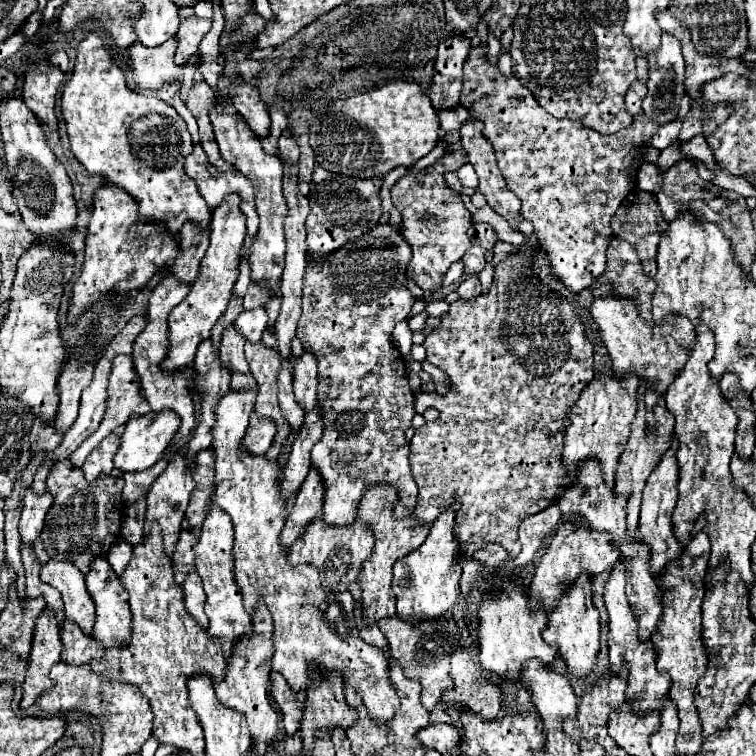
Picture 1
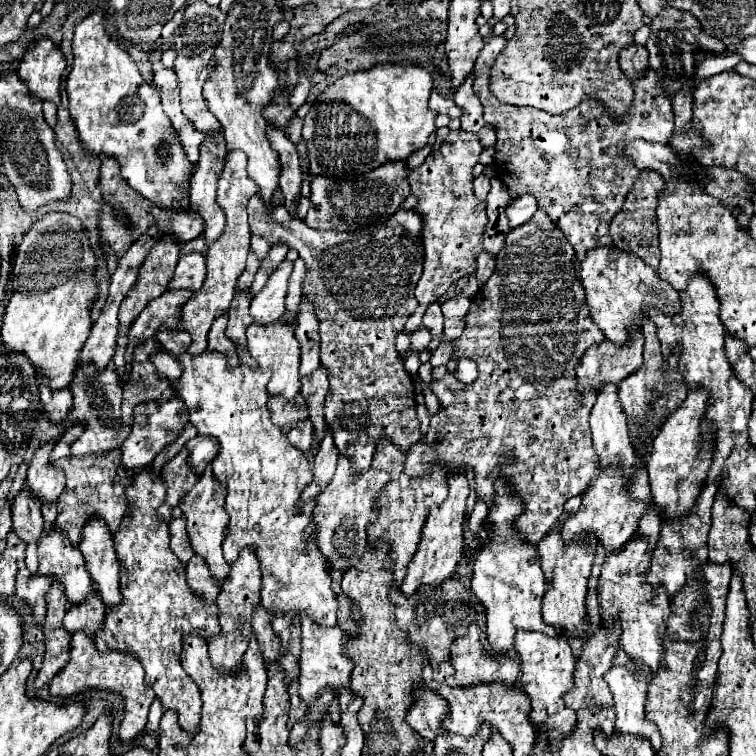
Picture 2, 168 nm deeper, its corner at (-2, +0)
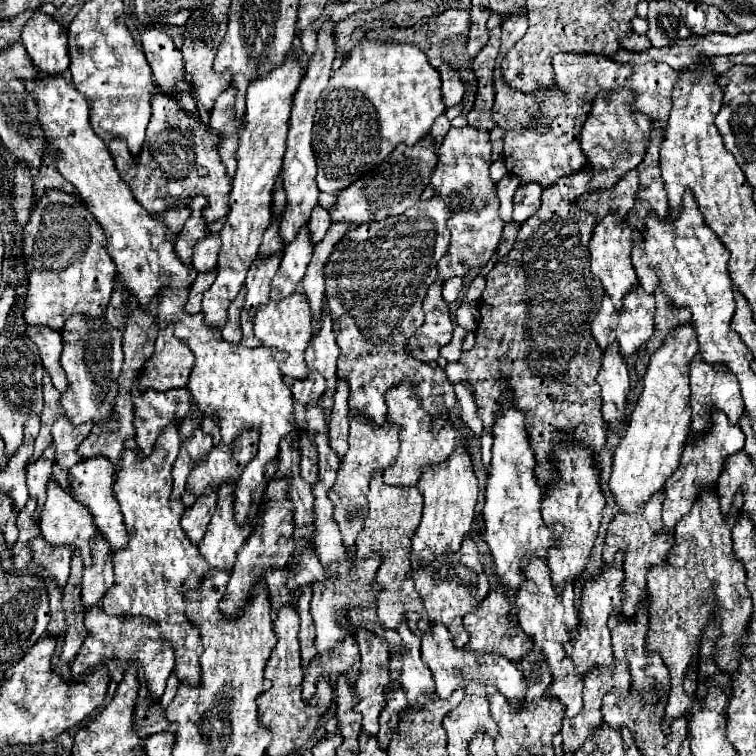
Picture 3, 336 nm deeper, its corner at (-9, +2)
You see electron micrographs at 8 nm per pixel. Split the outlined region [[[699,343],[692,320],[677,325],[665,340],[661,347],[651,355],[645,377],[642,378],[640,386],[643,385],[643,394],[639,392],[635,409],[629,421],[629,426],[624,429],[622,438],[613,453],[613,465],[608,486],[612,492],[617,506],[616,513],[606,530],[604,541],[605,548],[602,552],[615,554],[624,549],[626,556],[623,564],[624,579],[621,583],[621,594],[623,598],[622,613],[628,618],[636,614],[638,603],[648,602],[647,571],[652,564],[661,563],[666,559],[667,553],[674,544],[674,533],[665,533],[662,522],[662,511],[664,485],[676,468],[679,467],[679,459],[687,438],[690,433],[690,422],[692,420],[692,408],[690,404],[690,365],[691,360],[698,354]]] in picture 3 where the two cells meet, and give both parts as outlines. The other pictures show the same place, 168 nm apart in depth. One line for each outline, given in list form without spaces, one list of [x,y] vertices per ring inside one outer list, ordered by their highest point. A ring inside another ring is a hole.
[[[688,320],[684,324],[677,325],[677,328],[674,328],[665,337],[662,346],[651,355],[645,377],[640,383],[640,386],[643,385],[643,394],[639,392],[629,426],[624,429],[622,438],[613,453],[613,465],[608,486],[618,511],[636,514],[655,492],[664,489],[667,479],[674,475],[676,468],[679,467],[681,453],[691,434],[692,408],[689,373],[691,360],[695,354],[698,354],[698,351],[698,336],[692,320]]]
[[[662,489],[655,492],[645,502],[645,506],[639,509],[636,514],[627,514],[616,510],[606,530],[605,548],[603,548],[602,552],[615,554],[620,549],[624,549],[626,553],[623,564],[624,579],[621,583],[621,594],[623,598],[622,613],[628,618],[632,618],[636,614],[638,603],[648,602],[647,571],[652,564],[664,561],[674,544],[674,533],[665,533],[663,527],[662,511],[664,498],[664,489]]]

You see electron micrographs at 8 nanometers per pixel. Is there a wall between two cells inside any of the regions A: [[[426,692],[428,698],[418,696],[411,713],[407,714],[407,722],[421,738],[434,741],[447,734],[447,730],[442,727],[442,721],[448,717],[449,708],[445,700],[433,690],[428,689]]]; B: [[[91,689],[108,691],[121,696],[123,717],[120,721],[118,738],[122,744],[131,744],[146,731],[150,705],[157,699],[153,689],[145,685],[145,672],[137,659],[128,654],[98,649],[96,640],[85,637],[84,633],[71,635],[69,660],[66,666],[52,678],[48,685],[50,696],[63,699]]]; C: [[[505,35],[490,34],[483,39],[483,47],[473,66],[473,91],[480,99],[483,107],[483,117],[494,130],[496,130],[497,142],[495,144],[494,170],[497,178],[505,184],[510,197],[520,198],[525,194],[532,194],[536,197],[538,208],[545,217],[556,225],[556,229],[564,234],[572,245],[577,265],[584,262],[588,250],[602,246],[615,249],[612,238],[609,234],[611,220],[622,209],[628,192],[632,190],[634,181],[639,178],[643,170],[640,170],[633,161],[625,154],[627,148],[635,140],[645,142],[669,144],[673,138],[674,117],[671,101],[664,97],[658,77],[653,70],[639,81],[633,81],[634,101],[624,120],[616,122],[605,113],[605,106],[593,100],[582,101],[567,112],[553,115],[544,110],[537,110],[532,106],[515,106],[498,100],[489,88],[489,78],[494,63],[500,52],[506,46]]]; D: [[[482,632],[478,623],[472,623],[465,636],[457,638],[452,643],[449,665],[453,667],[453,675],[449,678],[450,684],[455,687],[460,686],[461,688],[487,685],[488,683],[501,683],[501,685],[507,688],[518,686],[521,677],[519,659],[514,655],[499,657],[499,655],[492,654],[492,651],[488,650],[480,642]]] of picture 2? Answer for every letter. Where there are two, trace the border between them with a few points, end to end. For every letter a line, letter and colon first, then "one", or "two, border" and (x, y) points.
A: one
B: one
C: one
D: one

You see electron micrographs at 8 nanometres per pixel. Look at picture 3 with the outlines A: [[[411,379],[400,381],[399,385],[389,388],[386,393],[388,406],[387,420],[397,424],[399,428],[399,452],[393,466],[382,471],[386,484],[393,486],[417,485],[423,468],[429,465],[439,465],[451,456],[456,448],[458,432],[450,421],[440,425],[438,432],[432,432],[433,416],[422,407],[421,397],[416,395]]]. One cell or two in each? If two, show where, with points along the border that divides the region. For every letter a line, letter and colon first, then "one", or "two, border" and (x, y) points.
A: one

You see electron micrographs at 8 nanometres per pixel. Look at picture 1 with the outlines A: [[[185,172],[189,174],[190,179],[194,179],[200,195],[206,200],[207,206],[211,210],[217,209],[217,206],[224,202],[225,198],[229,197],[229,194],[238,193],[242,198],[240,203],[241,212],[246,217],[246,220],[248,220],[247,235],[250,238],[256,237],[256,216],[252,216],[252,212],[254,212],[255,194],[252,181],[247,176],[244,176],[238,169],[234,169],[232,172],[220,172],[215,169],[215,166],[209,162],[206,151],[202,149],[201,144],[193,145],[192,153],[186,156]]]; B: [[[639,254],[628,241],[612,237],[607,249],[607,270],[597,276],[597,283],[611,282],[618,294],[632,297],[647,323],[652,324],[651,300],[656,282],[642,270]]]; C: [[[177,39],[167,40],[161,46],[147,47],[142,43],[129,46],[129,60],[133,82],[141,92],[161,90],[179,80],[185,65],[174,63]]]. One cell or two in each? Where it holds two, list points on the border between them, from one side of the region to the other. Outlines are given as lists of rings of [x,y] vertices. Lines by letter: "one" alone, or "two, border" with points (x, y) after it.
A: one
B: one
C: one

